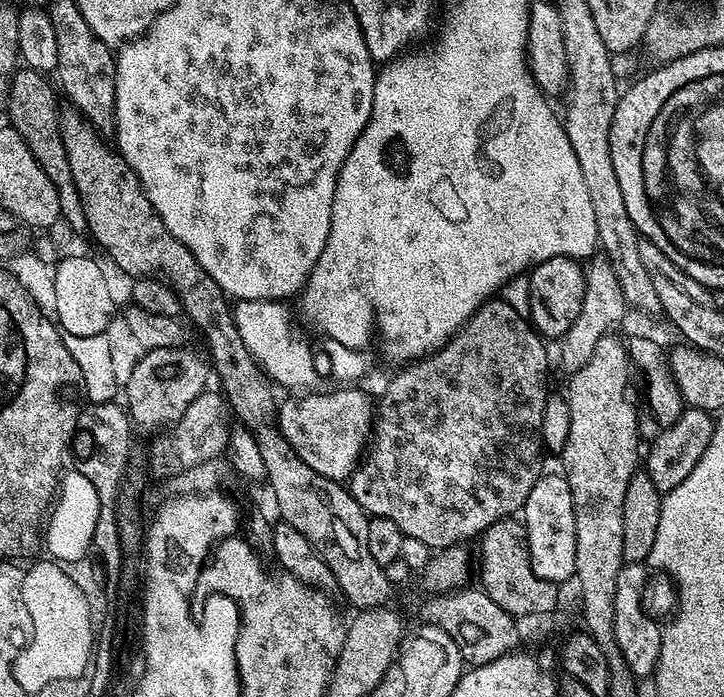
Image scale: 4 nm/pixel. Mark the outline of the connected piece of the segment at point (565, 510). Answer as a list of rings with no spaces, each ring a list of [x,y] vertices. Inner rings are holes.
[[[542,474],[538,482],[534,482],[534,490],[530,490],[530,498],[526,498],[522,509],[522,523],[534,574],[557,586],[563,585],[563,580],[571,581],[576,574],[578,534],[574,528],[574,498],[563,474]]]

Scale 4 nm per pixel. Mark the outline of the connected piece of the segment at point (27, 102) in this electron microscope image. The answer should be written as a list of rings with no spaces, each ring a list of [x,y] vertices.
[[[17,70],[12,76],[6,119],[11,128],[18,130],[18,134],[22,134],[22,138],[28,143],[34,156],[38,158],[42,170],[46,170],[46,176],[50,178],[50,182],[54,182],[60,195],[60,215],[63,223],[68,223],[74,231],[84,234],[88,232],[88,222],[82,206],[82,198],[76,189],[74,174],[70,172],[66,146],[62,144],[60,137],[62,104],[61,101],[56,101],[57,89],[53,85],[52,89],[48,85],[48,80],[49,77],[42,72]]]

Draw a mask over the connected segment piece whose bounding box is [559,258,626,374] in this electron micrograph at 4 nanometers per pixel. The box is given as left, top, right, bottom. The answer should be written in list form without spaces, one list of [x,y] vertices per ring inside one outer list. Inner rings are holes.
[[[596,258],[587,265],[584,274],[584,297],[582,298],[582,310],[578,310],[578,318],[570,326],[568,333],[559,341],[560,364],[568,374],[576,372],[594,354],[594,348],[598,346],[601,338],[609,335],[612,328],[624,316],[626,303],[619,286],[618,277],[614,274],[614,266],[605,258]]]

